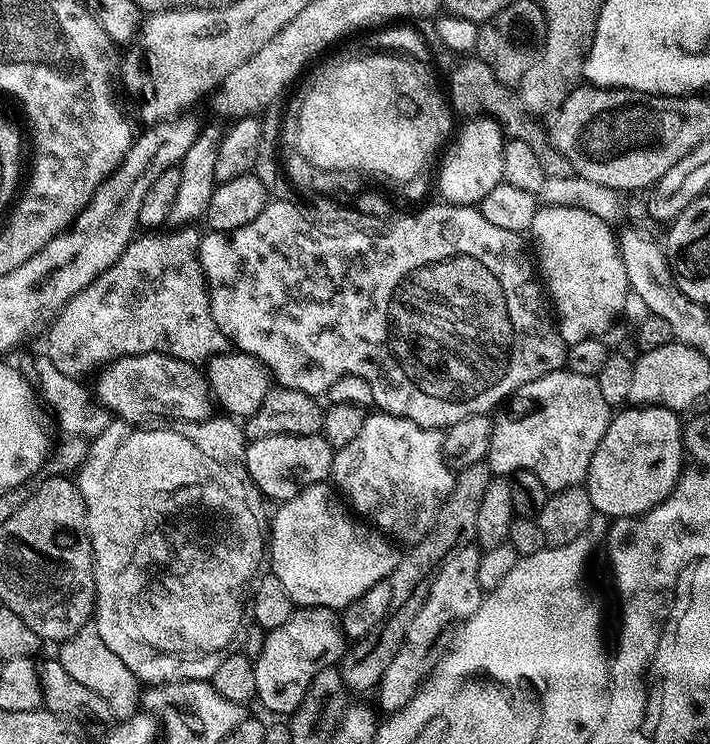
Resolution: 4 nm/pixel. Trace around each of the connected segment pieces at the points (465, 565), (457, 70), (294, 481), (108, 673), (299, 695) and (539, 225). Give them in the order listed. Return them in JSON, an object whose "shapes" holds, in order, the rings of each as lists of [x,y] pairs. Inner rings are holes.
{"shapes":[[[[470,543],[455,548],[446,558],[446,562],[442,562],[430,586],[430,594],[426,594],[426,602],[422,602],[422,610],[418,610],[414,622],[410,622],[410,630],[406,630],[406,638],[398,654],[394,654],[394,662],[390,662],[386,674],[380,680],[378,695],[381,713],[401,712],[416,697],[416,692],[429,675],[432,662],[427,658],[432,646],[439,642],[440,635],[451,624],[459,625],[479,613],[480,603],[486,599],[486,590],[480,585],[481,559],[481,549],[475,543]]],[[[466,56],[457,61],[457,64],[448,74],[450,82],[451,109],[461,116],[470,118],[477,115],[488,115],[500,123],[500,128],[509,140],[524,142],[530,147],[537,161],[541,163],[545,177],[570,178],[575,175],[570,160],[558,151],[552,144],[549,129],[543,124],[520,99],[519,93],[511,86],[500,82],[490,70],[490,66],[482,62],[477,56]]],[[[276,434],[270,438],[258,438],[245,447],[246,470],[258,486],[260,495],[269,501],[283,502],[294,498],[302,490],[315,484],[323,484],[331,477],[334,450],[323,434],[318,436],[294,436]]],[[[95,623],[83,624],[59,648],[62,670],[66,670],[66,674],[70,674],[70,678],[76,679],[81,686],[86,686],[86,690],[98,694],[98,698],[106,702],[107,715],[113,716],[113,721],[128,720],[141,711],[142,681],[132,673],[130,666],[126,666],[126,662],[122,662],[122,658],[118,658],[118,654],[114,654],[114,650],[110,650],[110,646],[106,646],[106,642],[102,642],[102,634],[98,634]]],[[[297,607],[292,617],[282,626],[267,629],[262,646],[262,654],[254,662],[254,682],[256,683],[256,700],[268,712],[277,712],[278,715],[287,717],[296,711],[296,707],[306,698],[306,690],[310,682],[323,668],[331,668],[341,663],[346,652],[346,637],[344,628],[340,625],[340,616],[331,608],[301,608]]],[[[540,206],[534,214],[530,229],[534,260],[567,345],[582,342],[582,338],[603,337],[604,331],[616,319],[620,320],[624,311],[630,289],[626,266],[622,266],[618,236],[615,231],[612,233],[611,226],[609,221],[590,210],[570,206]]]]}

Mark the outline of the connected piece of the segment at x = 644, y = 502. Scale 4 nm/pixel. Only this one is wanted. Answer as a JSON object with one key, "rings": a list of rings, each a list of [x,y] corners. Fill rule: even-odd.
{"rings":[[[656,404],[628,406],[613,415],[594,458],[590,458],[586,481],[590,502],[599,515],[643,516],[670,495],[686,463],[685,425],[680,420],[677,413]]]}

